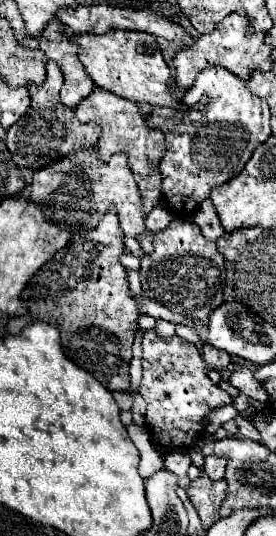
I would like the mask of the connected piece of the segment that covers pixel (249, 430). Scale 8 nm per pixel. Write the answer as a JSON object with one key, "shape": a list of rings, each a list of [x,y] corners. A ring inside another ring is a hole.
{"shape":[[[239,412],[239,414],[235,416],[235,422],[237,422],[237,426],[239,426],[239,434],[241,434],[243,438],[259,440],[259,432],[255,430],[255,426],[251,424],[251,420],[249,420],[243,412]]]}

